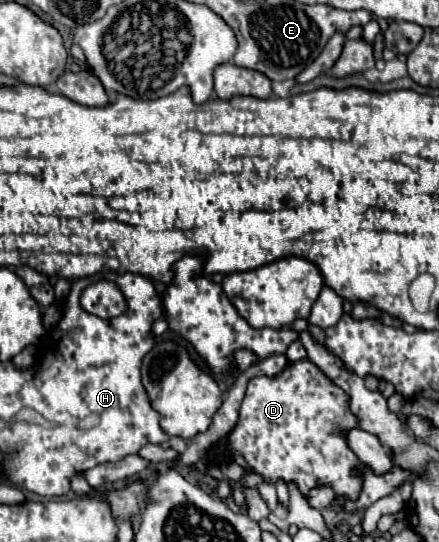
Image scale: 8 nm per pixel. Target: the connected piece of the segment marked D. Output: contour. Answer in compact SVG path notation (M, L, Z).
M301 360L289 364L289 368L285 368L279 376L273 378L259 376L249 380L239 410L239 422L229 434L227 448L233 454L241 454L255 472L265 476L265 480L273 480L273 482L277 478L283 478L285 482L293 480L299 484L299 490L303 494L305 490L309 490L309 486L317 486L317 482L333 482L333 486L337 486L341 494L349 494L349 498L353 498L361 482L357 482L357 478L353 478L349 470L353 470L353 466L357 466L359 460L347 448L343 440L343 432L355 426L357 426L357 418L353 418L353 414L347 410L345 392L333 386L333 382L329 382L329 378L311 360Z

